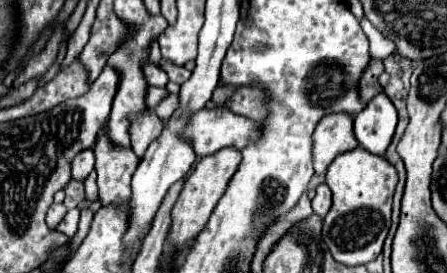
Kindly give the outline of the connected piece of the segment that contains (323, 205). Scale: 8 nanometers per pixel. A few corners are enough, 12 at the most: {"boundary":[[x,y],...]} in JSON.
{"boundary":[[326,183],[316,187],[312,209],[326,217],[332,205],[332,193]]}

